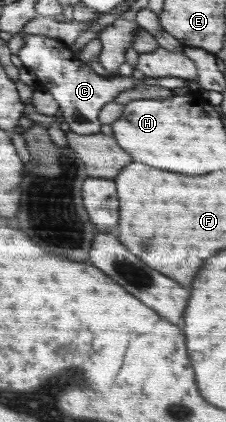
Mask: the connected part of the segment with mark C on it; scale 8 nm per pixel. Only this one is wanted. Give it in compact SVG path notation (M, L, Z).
M26 34L24 46L18 52L18 59L24 67L34 71L36 75L36 88L42 92L50 93L59 105L58 115L64 120L72 132L78 135L100 133L101 123L98 120L100 109L110 103L122 91L128 91L132 87L142 85L159 85L166 89L186 87L190 80L179 77L147 77L142 81L136 80L133 76L98 75L89 64L75 56L75 53L68 49L58 40L44 35Z

